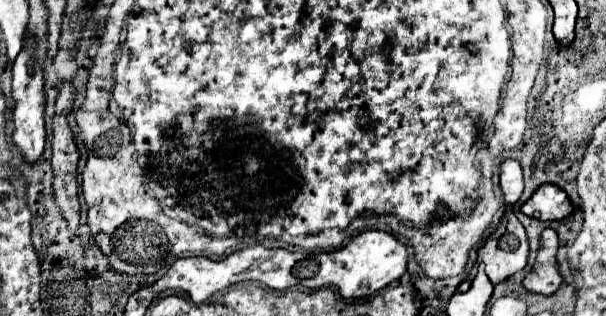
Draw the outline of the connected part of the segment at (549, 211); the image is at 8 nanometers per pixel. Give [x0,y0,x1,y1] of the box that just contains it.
[522,185,572,221]

